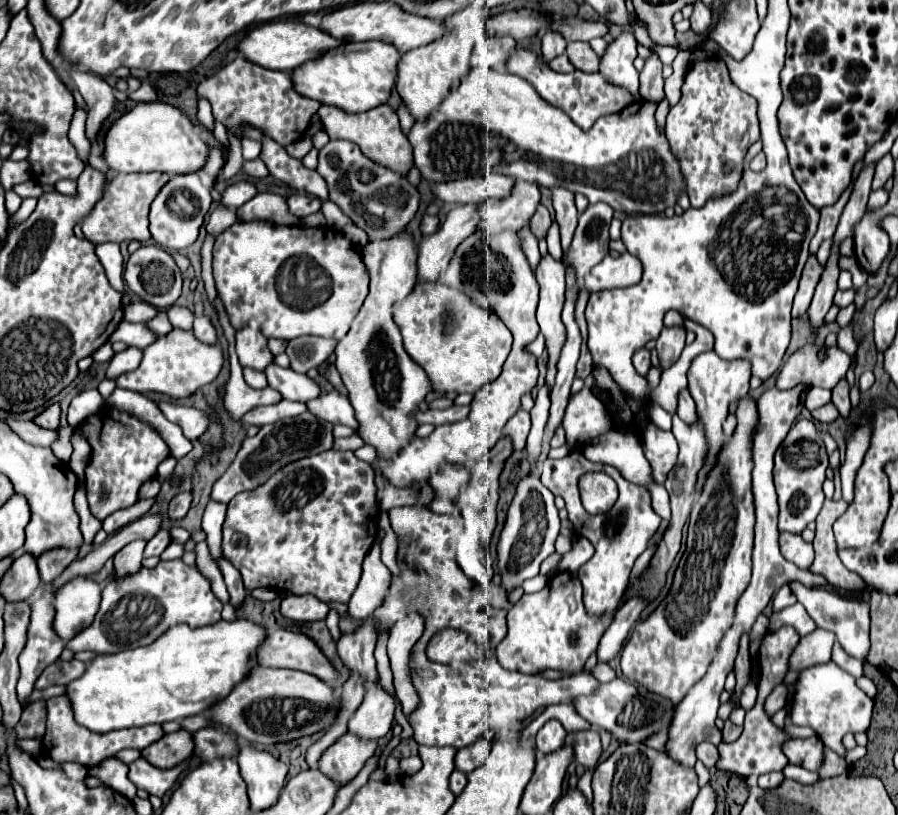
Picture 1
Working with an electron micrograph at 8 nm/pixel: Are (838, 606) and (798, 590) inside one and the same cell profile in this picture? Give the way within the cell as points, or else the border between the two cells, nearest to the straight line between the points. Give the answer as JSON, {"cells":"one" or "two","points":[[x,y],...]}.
{"cells":"one","points":[[818,596]]}

